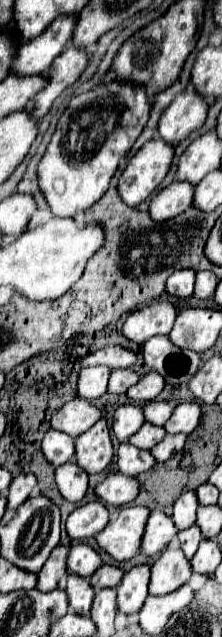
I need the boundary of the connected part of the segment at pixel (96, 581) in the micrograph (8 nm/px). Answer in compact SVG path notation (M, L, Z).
M102 565L96 569L96 573L90 577L90 583L94 587L116 587L124 577L124 569L114 565Z

